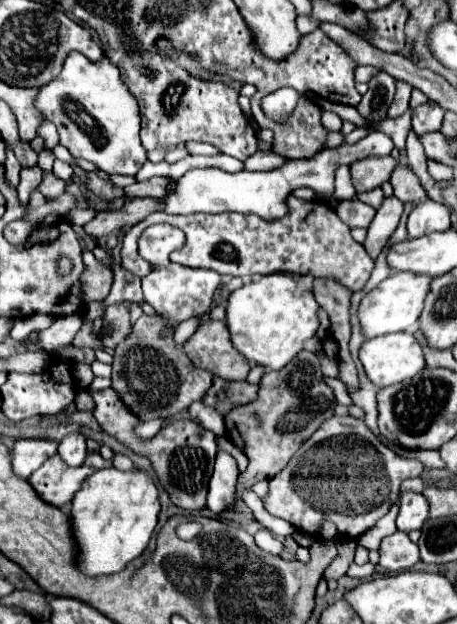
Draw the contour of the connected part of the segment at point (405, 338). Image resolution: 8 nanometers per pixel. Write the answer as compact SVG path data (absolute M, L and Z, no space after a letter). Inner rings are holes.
M390 333L390 335L380 335L380 337L374 337L374 339L368 339L368 341L362 343L358 357L364 365L364 371L366 371L366 377L370 379L370 383L374 383L380 389L394 385L394 383L400 383L408 377L414 377L418 371L424 369L422 347L408 333Z

